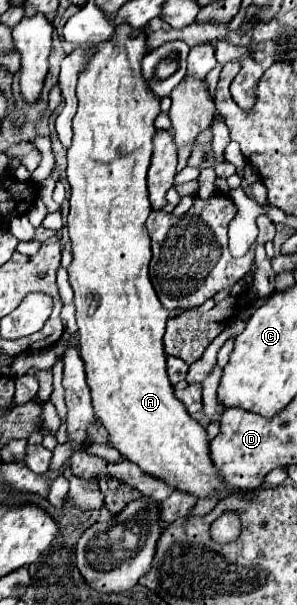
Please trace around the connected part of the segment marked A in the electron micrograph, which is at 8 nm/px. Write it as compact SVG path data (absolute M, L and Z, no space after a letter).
M127 24L117 26L115 30L117 36L97 46L97 54L91 56L85 72L79 76L79 108L73 118L73 144L67 150L67 180L71 184L67 228L73 254L67 274L75 292L73 302L77 308L79 352L85 362L95 416L109 432L107 444L119 450L123 458L137 464L143 474L155 476L179 492L187 492L195 498L215 496L217 500L223 500L243 490L231 488L223 482L223 476L211 462L207 430L187 414L185 404L173 394L173 386L167 378L167 356L163 350L163 334L169 312L159 302L149 280L151 240L147 236L145 220L151 214L151 204L147 196L147 168L153 152L153 122L161 110L159 98L151 96L139 72L139 64L145 56L145 36L129 38L131 28L127 28Z

